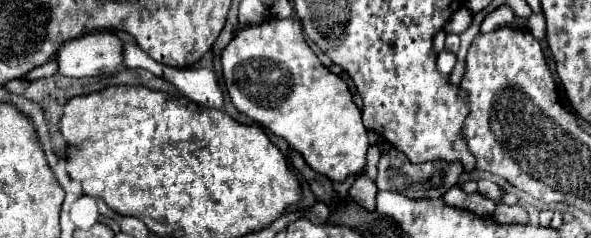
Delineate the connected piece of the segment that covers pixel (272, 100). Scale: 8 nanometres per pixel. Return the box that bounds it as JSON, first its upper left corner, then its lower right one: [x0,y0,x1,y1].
[220,18,368,182]

